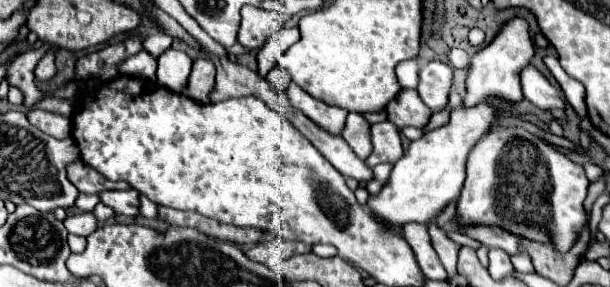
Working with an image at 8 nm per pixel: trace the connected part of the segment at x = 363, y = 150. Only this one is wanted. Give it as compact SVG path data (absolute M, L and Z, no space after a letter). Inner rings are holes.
M351 112L347 116L347 124L345 124L345 130L341 132L341 136L345 138L345 142L351 146L351 150L361 160L365 160L373 152L371 134L369 134L369 122L361 114Z

